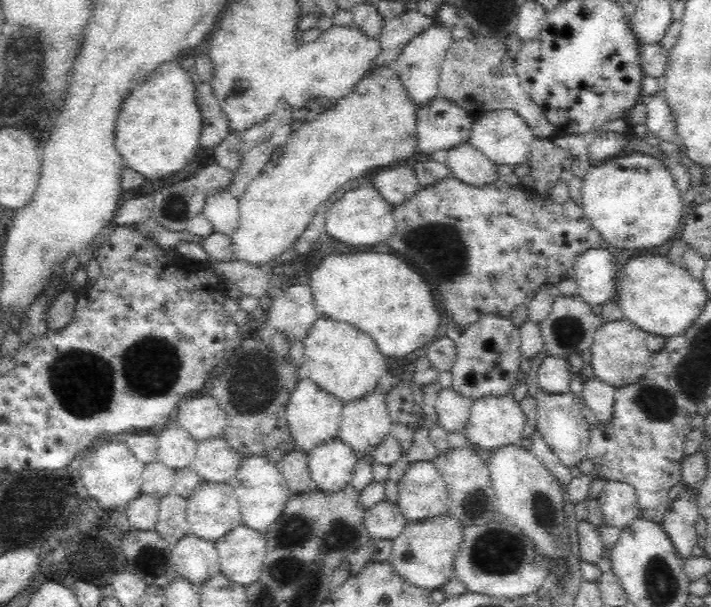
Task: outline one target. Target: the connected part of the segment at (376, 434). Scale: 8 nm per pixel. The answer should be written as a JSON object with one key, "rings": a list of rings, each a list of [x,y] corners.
{"rings":[[[381,387],[364,401],[342,405],[339,428],[335,438],[347,447],[358,462],[374,456],[374,450],[389,433],[391,418],[384,406]]]}

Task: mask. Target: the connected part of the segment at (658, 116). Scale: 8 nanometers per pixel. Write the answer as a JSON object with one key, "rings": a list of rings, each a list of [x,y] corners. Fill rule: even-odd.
{"rings":[[[641,89],[636,98],[644,106],[644,124],[647,132],[657,135],[660,140],[672,141],[673,122],[671,111],[660,91],[648,92]]]}

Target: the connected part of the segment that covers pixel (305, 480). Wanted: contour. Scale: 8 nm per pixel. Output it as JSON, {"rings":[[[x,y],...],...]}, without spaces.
{"rings":[[[292,448],[275,465],[284,475],[291,497],[314,491],[314,481],[310,480],[307,456],[304,453],[296,448]]]}

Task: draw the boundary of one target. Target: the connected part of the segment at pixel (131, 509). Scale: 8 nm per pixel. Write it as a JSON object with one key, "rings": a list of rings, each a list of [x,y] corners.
{"rings":[[[140,493],[127,504],[127,519],[132,528],[154,531],[159,515],[159,498]]]}

